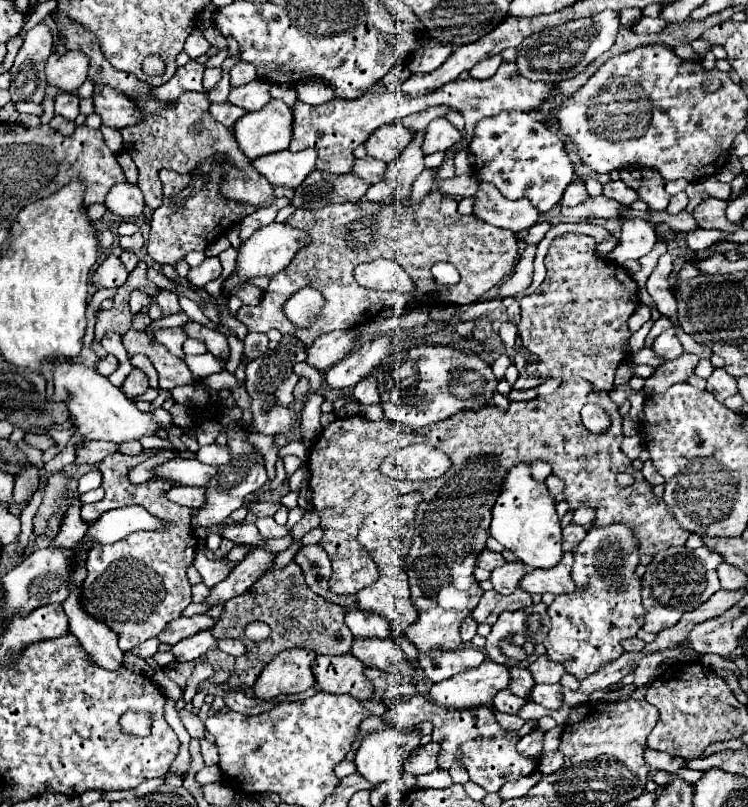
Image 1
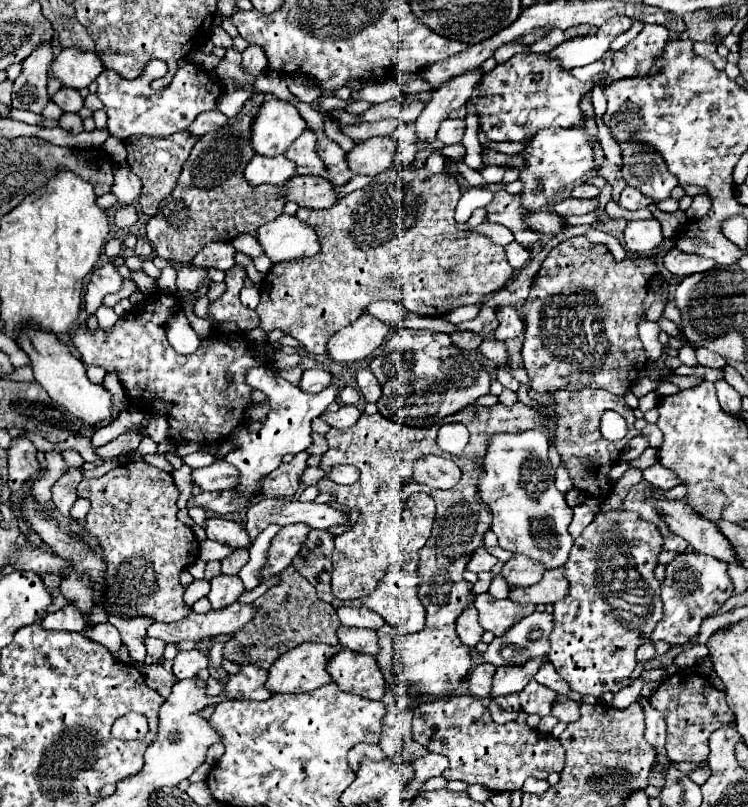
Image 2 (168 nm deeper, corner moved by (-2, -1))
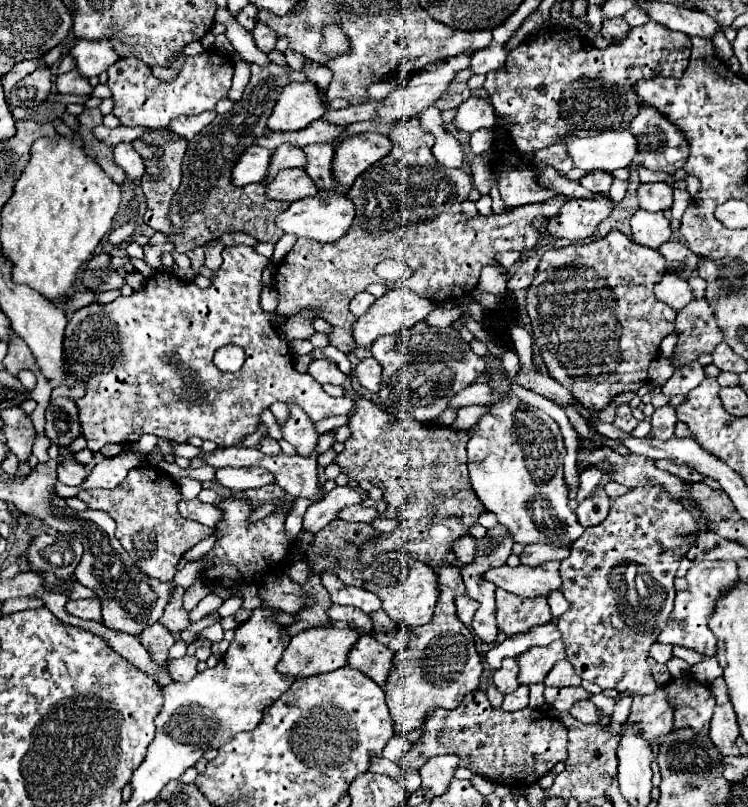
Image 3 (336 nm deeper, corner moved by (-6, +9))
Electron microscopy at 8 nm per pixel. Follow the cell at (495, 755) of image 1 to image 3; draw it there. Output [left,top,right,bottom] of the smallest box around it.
[402,690,566,788]

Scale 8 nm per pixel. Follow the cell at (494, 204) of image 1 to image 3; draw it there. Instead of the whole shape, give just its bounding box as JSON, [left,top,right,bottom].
[546,194,614,242]

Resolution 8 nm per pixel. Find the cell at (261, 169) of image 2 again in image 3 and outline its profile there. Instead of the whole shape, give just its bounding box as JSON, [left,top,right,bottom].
[232,146,272,188]

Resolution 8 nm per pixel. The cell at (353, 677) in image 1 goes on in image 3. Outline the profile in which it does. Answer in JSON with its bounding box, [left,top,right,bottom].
[348,634,394,686]

